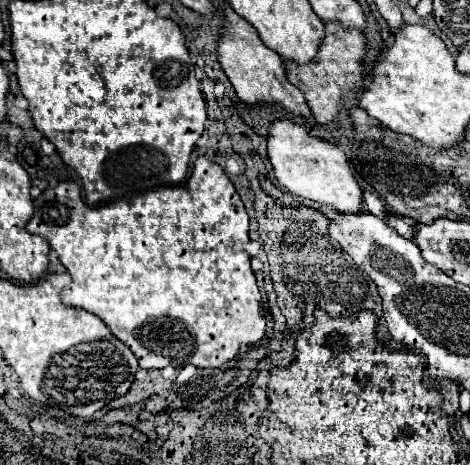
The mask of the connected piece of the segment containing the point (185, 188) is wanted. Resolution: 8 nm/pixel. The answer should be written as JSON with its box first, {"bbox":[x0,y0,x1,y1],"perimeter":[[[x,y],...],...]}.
{"bbox":[25,156,265,368],"perimeter":[[[205,156],[197,158],[193,174],[185,184],[165,186],[161,190],[147,192],[145,196],[139,196],[137,200],[113,200],[113,202],[101,204],[101,206],[87,206],[81,198],[79,186],[73,180],[59,182],[53,190],[47,188],[33,200],[33,216],[27,222],[25,230],[31,234],[43,236],[49,242],[49,246],[57,252],[61,264],[71,274],[73,282],[61,292],[61,300],[67,306],[83,308],[83,310],[99,316],[107,324],[107,328],[115,334],[115,338],[119,338],[137,356],[141,368],[165,368],[165,366],[183,368],[187,364],[193,364],[197,368],[219,368],[239,352],[241,344],[255,344],[265,336],[265,318],[261,312],[261,292],[257,288],[255,274],[249,266],[249,254],[245,252],[245,244],[249,242],[249,216],[245,212],[245,206],[243,206],[235,186],[231,184],[231,180],[223,172],[223,168],[217,166],[215,162],[207,160]]]}

